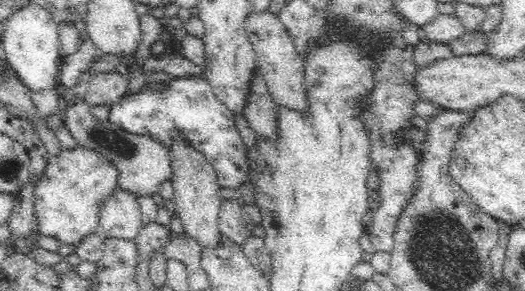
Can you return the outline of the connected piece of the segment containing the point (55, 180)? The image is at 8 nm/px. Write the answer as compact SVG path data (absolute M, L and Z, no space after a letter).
M77 145L71 150L61 149L55 156L50 156L48 166L41 181L34 190L34 210L37 225L41 234L57 236L62 244L78 244L90 234L99 232L99 215L101 206L113 196L115 189L120 187L121 172L107 155L92 147Z

